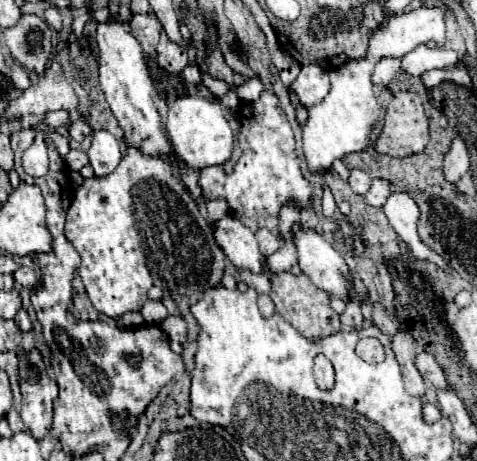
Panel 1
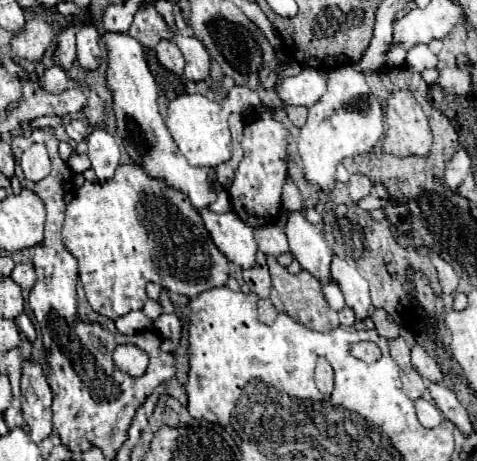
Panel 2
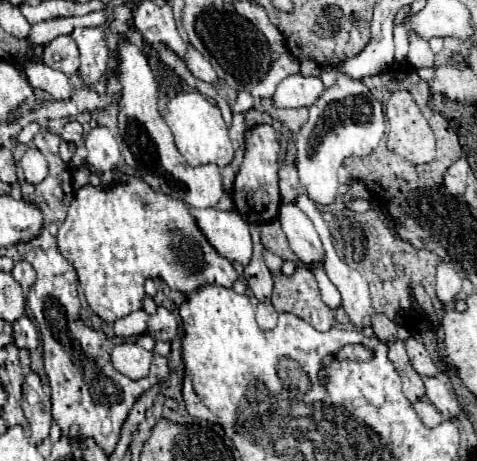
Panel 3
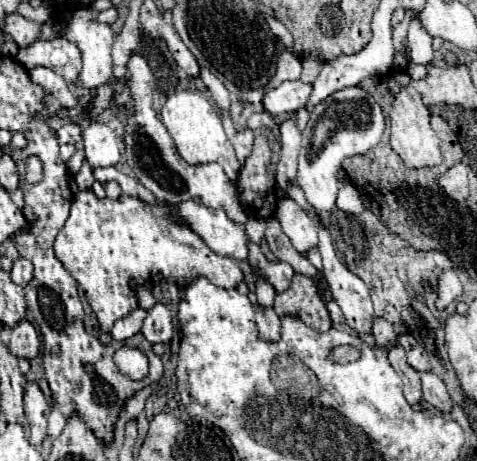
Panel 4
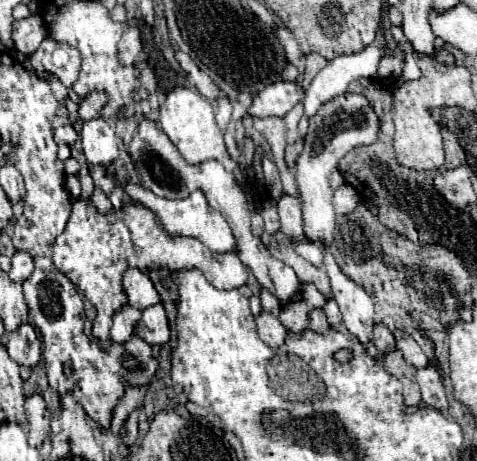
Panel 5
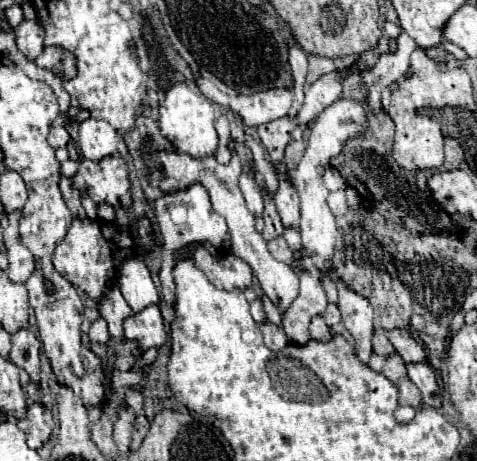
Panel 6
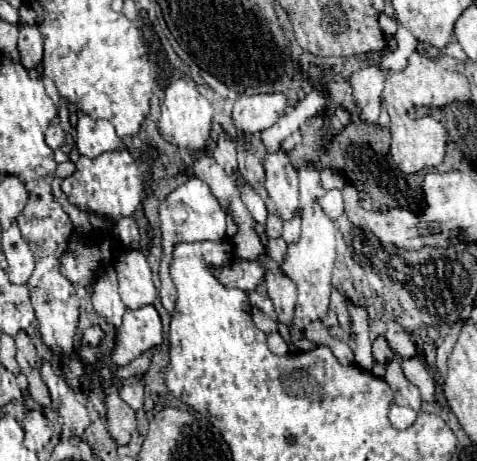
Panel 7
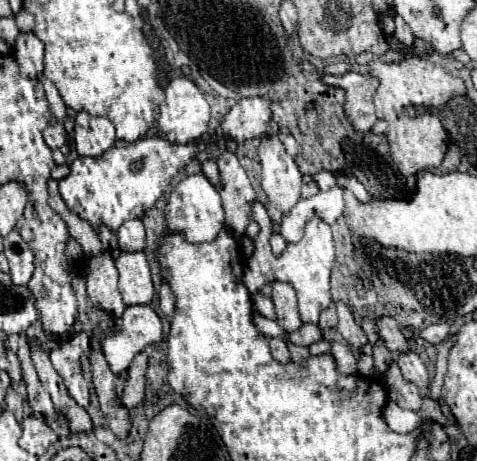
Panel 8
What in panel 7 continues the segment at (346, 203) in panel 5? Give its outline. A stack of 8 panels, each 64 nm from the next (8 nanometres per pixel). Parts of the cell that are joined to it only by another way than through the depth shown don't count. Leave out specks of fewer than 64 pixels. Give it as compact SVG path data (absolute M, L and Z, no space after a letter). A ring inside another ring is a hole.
M330 190L326 192L322 198L318 198L320 208L324 210L324 214L330 220L336 220L344 214L344 200L342 200L342 192L340 190Z

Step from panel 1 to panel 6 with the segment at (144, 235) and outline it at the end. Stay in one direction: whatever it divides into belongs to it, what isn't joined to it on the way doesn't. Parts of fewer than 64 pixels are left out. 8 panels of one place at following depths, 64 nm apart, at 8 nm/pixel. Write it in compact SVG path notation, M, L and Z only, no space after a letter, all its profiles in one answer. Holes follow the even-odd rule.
M74 218L66 238L56 246L52 262L54 262L54 268L66 280L70 280L74 286L84 290L92 300L100 300L110 278L116 276L118 266L124 262L124 258L132 256L132 244L136 248L144 248L144 250L152 248L150 222L146 218L142 218L138 222L138 230L136 230L134 236L122 234L122 230L114 224L106 224L106 222L100 222L100 220L88 220L88 218L86 220ZM192 244L194 246L194 260L196 266L200 270L204 270L204 274L212 280L212 284L216 288L224 288L224 290L234 290L234 288L248 288L252 284L252 268L240 260L234 254L224 254L220 258L210 256L208 252L204 252L204 248L200 248L200 244ZM98 318L96 322L92 322L92 326L88 330L88 338L90 338L90 342L98 342L98 344L106 344L110 340L108 326L106 326L104 318Z

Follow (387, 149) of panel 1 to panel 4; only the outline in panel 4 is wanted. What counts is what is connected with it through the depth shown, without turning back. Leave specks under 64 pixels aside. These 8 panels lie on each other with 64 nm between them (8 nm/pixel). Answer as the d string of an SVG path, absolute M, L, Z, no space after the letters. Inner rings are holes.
M406 87L402 88L392 104L390 112L390 124L392 124L392 134L390 134L390 146L394 152L402 158L402 162L408 168L426 168L426 166L438 166L442 162L440 154L440 138L430 126L430 112L426 106L416 102L408 92Z

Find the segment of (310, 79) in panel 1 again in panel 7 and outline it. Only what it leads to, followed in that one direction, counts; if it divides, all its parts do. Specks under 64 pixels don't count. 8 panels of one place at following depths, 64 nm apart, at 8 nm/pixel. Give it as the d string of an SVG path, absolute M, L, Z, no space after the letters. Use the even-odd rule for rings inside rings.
M256 94L256 96L240 96L232 110L232 120L238 132L244 136L252 136L254 132L268 130L276 120L286 112L286 98L282 94Z

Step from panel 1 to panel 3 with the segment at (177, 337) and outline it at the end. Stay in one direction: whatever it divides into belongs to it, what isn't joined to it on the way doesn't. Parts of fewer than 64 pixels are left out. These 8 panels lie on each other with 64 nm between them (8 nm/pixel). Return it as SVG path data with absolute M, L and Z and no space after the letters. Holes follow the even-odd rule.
M158 306L156 314L152 314L150 320L148 320L148 330L146 332L154 340L166 340L166 342L170 342L176 336L176 332L178 332L178 322L172 316L172 312L168 312L166 308Z

